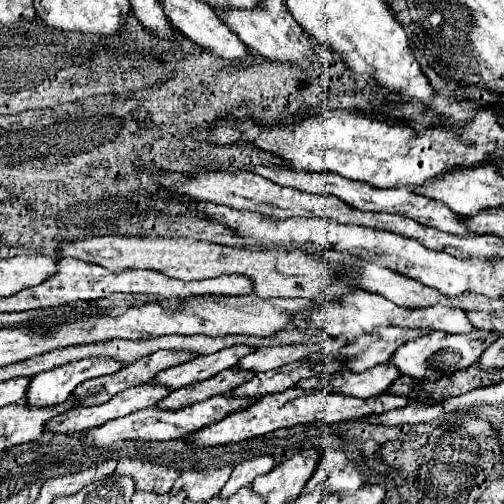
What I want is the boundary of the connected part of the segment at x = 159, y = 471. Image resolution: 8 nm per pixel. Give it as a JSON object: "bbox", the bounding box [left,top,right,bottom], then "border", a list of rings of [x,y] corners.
{"bbox":[115,457,183,493],"border":[[[123,457],[117,461],[115,475],[127,475],[135,481],[137,491],[149,491],[149,493],[169,493],[173,483],[181,477],[183,471],[177,471],[175,467],[165,467],[165,465],[155,465],[151,461],[141,461],[141,459],[129,459]]]}

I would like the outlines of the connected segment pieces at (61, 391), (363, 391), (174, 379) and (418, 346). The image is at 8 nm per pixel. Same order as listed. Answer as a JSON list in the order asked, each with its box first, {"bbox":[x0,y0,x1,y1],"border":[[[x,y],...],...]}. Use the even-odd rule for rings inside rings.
[{"bbox":[23,359,121,407],"border":[[[83,359],[77,363],[67,363],[65,367],[37,373],[29,381],[23,403],[29,407],[57,407],[69,399],[71,391],[79,383],[93,377],[111,375],[119,369],[121,363],[113,359]]]},{"bbox":[331,365,399,399],"border":[[[375,365],[373,369],[367,369],[363,373],[351,373],[347,369],[337,371],[331,375],[333,379],[341,377],[341,393],[353,395],[353,397],[361,397],[361,399],[369,399],[375,395],[381,395],[383,391],[387,391],[387,387],[399,377],[399,371],[389,365]]]},{"bbox":[153,345,255,391],"border":[[[237,345],[237,347],[227,347],[223,351],[217,351],[213,355],[207,355],[207,357],[199,355],[195,359],[187,361],[187,363],[181,363],[181,365],[175,365],[175,367],[169,367],[169,369],[157,373],[153,383],[155,385],[165,385],[167,389],[175,391],[175,389],[187,387],[191,383],[199,383],[199,381],[211,379],[223,369],[235,367],[237,361],[241,357],[249,355],[251,351],[255,351],[255,349],[245,347],[245,345]]]},{"bbox":[389,331,493,381],"border":[[[431,331],[423,337],[417,337],[417,339],[405,343],[405,347],[399,347],[389,363],[393,363],[403,375],[409,375],[413,379],[437,381],[439,377],[445,377],[445,375],[451,375],[455,371],[475,365],[477,359],[481,357],[481,351],[485,351],[485,347],[489,347],[489,343],[493,343],[493,337],[485,335],[483,331],[477,331],[477,335],[447,335],[447,333]]]}]

